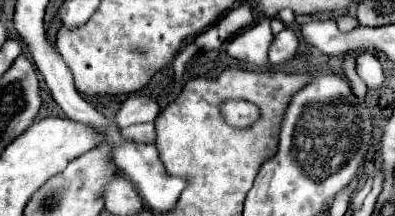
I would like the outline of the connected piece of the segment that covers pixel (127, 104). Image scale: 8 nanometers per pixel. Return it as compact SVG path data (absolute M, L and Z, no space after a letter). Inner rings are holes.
M131 94L119 108L115 122L119 128L127 128L139 122L153 122L159 114L159 106L145 94Z

